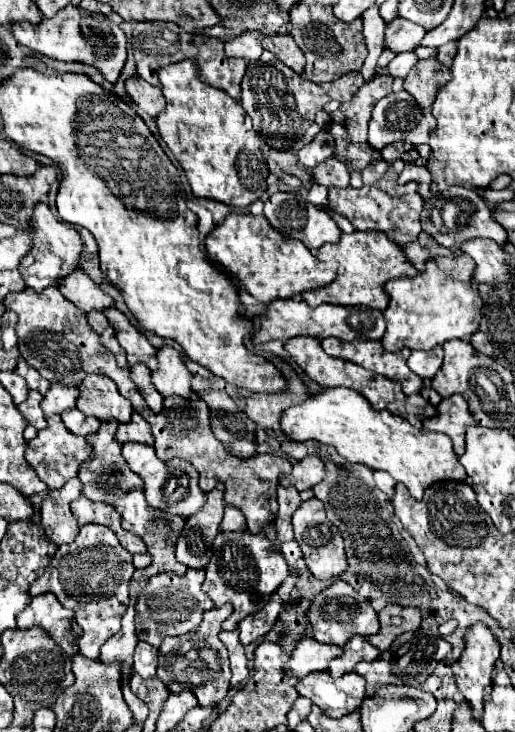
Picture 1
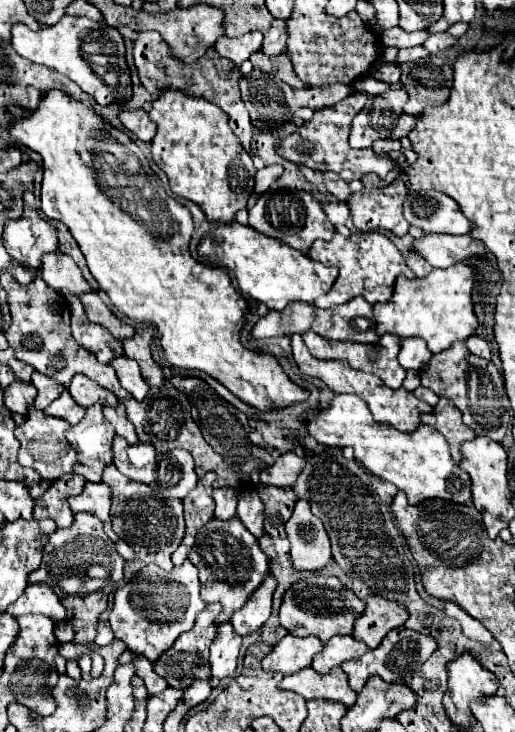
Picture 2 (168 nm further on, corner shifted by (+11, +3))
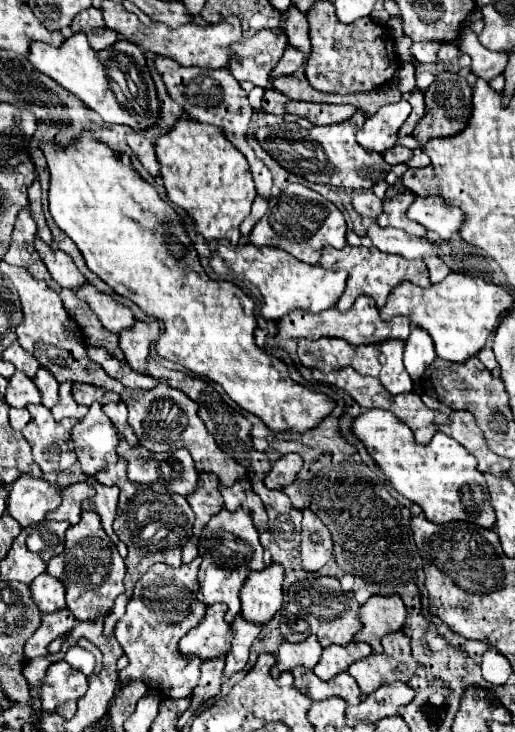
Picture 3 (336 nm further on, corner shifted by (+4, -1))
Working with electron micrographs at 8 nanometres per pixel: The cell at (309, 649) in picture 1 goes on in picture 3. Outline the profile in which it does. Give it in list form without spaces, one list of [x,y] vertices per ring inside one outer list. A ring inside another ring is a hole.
[[[309,636],[305,642],[299,644],[291,644],[291,642],[283,642],[279,646],[279,652],[275,654],[277,658],[277,670],[291,670],[293,666],[305,666],[305,668],[313,668],[319,658],[321,658],[321,644],[317,640],[317,636]]]

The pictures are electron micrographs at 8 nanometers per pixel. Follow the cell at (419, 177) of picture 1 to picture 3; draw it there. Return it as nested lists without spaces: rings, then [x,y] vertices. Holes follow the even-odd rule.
[[[357,112],[351,120],[345,120],[341,124],[333,126],[321,126],[321,128],[297,128],[297,124],[283,124],[283,126],[263,126],[253,132],[253,136],[259,140],[261,148],[271,154],[285,170],[289,170],[295,176],[301,176],[309,182],[317,184],[331,184],[335,188],[347,188],[347,190],[361,190],[371,188],[379,178],[383,178],[391,166],[383,160],[381,154],[363,150],[357,140],[355,132],[363,126],[365,116],[363,112]]]

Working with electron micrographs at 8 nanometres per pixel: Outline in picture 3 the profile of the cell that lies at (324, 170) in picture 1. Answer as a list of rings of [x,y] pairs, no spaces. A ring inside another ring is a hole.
[[[373,190],[367,192],[353,192],[353,206],[363,218],[377,220],[377,216],[383,212],[383,200],[379,200]]]

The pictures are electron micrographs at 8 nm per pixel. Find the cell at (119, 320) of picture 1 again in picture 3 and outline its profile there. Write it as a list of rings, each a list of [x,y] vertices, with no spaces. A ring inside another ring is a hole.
[[[83,284],[81,288],[75,290],[75,294],[93,308],[103,326],[111,332],[121,332],[123,328],[131,328],[131,324],[135,322],[131,310],[125,304],[113,300],[109,294],[99,292],[91,284]]]

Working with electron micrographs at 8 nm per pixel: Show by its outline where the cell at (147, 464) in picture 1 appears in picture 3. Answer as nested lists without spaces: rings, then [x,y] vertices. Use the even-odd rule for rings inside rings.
[[[123,438],[117,446],[117,454],[127,460],[127,476],[135,482],[157,482],[159,480],[159,462],[151,458],[143,446],[129,446]]]

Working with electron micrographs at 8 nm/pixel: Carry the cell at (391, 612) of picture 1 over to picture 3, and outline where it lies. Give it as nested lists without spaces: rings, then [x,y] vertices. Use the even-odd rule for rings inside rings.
[[[373,594],[359,608],[359,622],[363,628],[355,634],[355,640],[371,644],[373,652],[383,652],[381,638],[389,632],[401,630],[405,624],[405,614],[407,614],[405,604],[397,594],[393,596]]]

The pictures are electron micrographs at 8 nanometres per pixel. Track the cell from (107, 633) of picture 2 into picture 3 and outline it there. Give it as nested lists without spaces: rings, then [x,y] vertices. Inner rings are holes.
[[[119,458],[117,464],[97,472],[97,480],[101,484],[115,484],[121,488],[119,508],[117,508],[117,518],[113,522],[113,530],[129,550],[129,556],[125,558],[127,568],[125,580],[123,580],[125,592],[115,599],[114,607],[105,619],[105,636],[113,634],[115,624],[126,612],[126,606],[133,595],[135,582],[149,570],[149,566],[153,566],[157,562],[163,562],[169,566],[181,564],[181,548],[191,538],[193,520],[195,520],[193,510],[187,504],[185,496],[179,496],[179,494],[171,492],[169,488],[163,488],[163,484],[131,482],[125,474],[125,468],[127,468],[127,462],[123,458]]]

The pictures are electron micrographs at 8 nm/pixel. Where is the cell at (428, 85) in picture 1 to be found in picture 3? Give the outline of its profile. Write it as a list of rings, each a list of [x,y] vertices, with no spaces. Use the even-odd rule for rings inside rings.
[[[439,72],[437,80],[425,90],[425,106],[427,114],[419,120],[419,124],[413,130],[413,138],[419,142],[419,150],[423,150],[425,142],[431,138],[449,138],[457,136],[465,130],[469,118],[471,118],[471,96],[473,90],[467,84],[467,80],[457,72]]]

